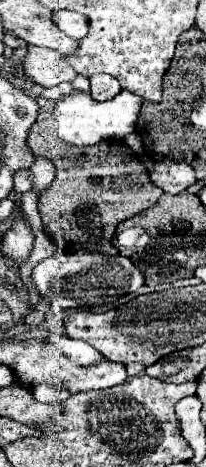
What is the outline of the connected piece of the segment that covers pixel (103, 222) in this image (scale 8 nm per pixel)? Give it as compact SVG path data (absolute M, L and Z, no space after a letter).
M36 98L36 100L40 104L40 114L30 128L26 142L36 156L44 156L44 158L52 160L56 166L56 178L38 198L38 212L42 216L44 232L64 252L92 250L92 252L100 252L100 254L118 254L118 250L112 246L112 236L116 232L116 226L128 218L134 218L136 214L140 214L140 210L146 210L148 206L158 202L158 198L162 196L162 190L158 190L158 186L154 186L150 182L150 176L146 174L146 168L140 160L130 158L122 152L128 148L120 140L102 140L96 146L88 146L88 148L78 148L78 146L70 146L70 144L62 142L62 138L54 136L54 130L52 130L56 102L46 100L46 98Z

